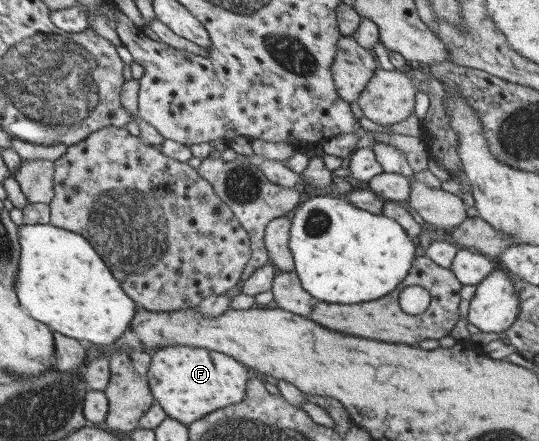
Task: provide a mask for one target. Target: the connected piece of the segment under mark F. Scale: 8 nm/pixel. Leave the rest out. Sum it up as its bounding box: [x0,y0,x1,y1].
[146,346,249,425]

